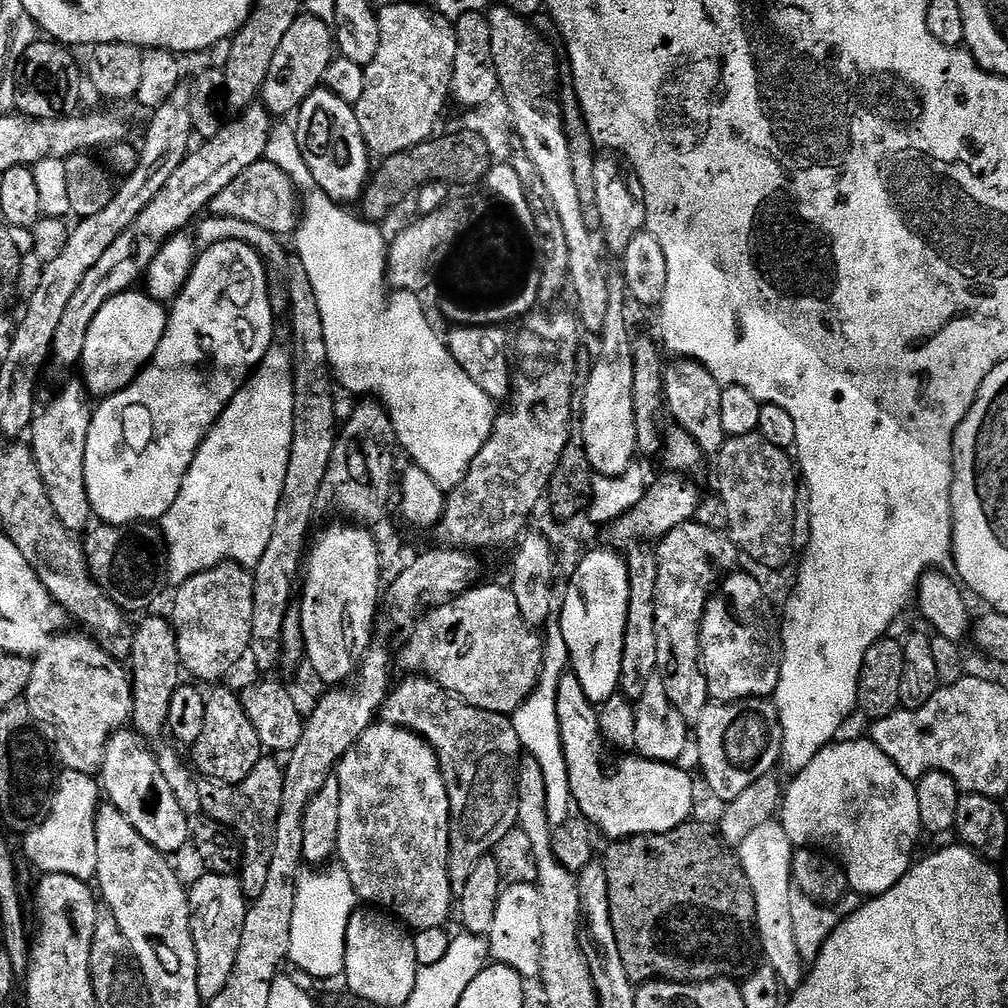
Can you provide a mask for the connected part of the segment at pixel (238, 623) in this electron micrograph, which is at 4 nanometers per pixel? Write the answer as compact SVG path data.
M219 564L202 574L194 574L175 592L170 619L176 629L183 671L200 680L223 681L220 679L250 652L255 606L253 573L240 564Z

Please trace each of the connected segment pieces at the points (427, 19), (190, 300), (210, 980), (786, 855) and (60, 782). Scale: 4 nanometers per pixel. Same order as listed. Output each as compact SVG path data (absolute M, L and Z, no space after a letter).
M388 4L378 12L378 54L374 54L374 62L363 65L365 89L354 106L362 138L373 157L398 154L431 139L448 100L450 104L454 58L458 54L456 26L441 12L420 4Z
M244 241L222 242L209 248L204 248L197 255L193 265L190 278L184 284L184 289L175 297L176 305L168 312L168 325L162 334L162 342L158 342L158 350L152 356L148 367L141 370L136 381L128 388L115 392L112 396L99 401L100 409L97 407L92 413L92 425L86 438L86 462L84 473L86 474L86 494L90 498L93 517L105 524L131 524L139 525L139 520L159 521L174 506L174 498L178 498L178 490L182 490L182 482L190 470L190 466L196 457L196 451L200 444L208 436L208 431L216 425L216 419L226 410L226 406L236 396L241 384L255 372L256 367L262 362L262 358L274 347L272 340L272 297L270 295L270 283L268 276L264 273L265 261L260 259L258 253Z
M204 874L196 885L191 885L188 905L192 911L192 937L198 954L198 990L200 999L207 1002L222 994L232 976L250 900L235 875Z
M771 820L763 824L740 845L738 855L755 894L757 937L760 948L776 973L781 985L790 992L804 983L806 964L800 956L797 939L794 938L794 920L790 906L794 881L792 879L793 854L795 847L789 840L783 824Z
M64 770L59 773L48 817L25 835L28 837L24 840L24 852L34 867L41 868L41 873L72 875L92 882L98 870L96 814L102 803L102 788L84 772L87 771Z

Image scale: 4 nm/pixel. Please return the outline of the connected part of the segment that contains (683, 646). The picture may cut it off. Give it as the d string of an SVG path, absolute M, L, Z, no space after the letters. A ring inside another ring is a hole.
M698 523L682 524L670 530L656 548L660 580L656 587L656 667L658 675L664 680L666 694L670 694L670 702L689 726L699 722L702 710L706 710L710 702L707 674L700 658L700 621L708 609L710 593L718 577L723 578L737 571L739 564L736 563L742 560L742 553L731 535L724 533L723 536L718 529Z

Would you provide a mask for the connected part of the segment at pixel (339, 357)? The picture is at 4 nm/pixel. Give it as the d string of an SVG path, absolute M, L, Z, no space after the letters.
M280 122L273 127L272 133L268 135L268 145L266 146L266 154L264 159L270 161L274 166L278 166L286 173L286 175L294 182L297 192L300 193L302 200L302 219L300 227L295 233L296 240L295 255L300 258L303 266L306 268L310 278L310 283L314 288L314 294L317 295L318 309L321 311L323 333L326 342L326 354L328 355L328 365L331 368L335 383L345 388L348 392L368 392L373 397L379 399L387 410L388 416L392 419L392 425L396 431L396 438L401 449L408 451L408 456L413 465L420 467L437 483L437 486L443 490L451 490L457 488L466 478L468 467L474 462L474 458L478 458L478 454L482 450L482 446L486 446L486 442L492 436L492 428L496 425L496 417L498 415L497 405L486 394L486 390L482 390L482 386L478 386L478 382L474 382L474 378L470 378L470 374L466 374L466 370L462 370L462 366L458 366L458 362L452 357L452 351L448 349L447 343L432 329L432 324L428 321L428 316L424 313L424 304L420 301L421 297L415 292L393 291L392 297L388 300L389 285L386 283L388 275L388 245L384 240L383 234L375 223L369 223L359 215L351 216L347 207L341 206L335 200L330 199L325 192L320 189L318 182L314 182L314 174L310 174L310 166L306 166L306 158L302 158L302 150L300 143L296 137L296 129L291 123Z

